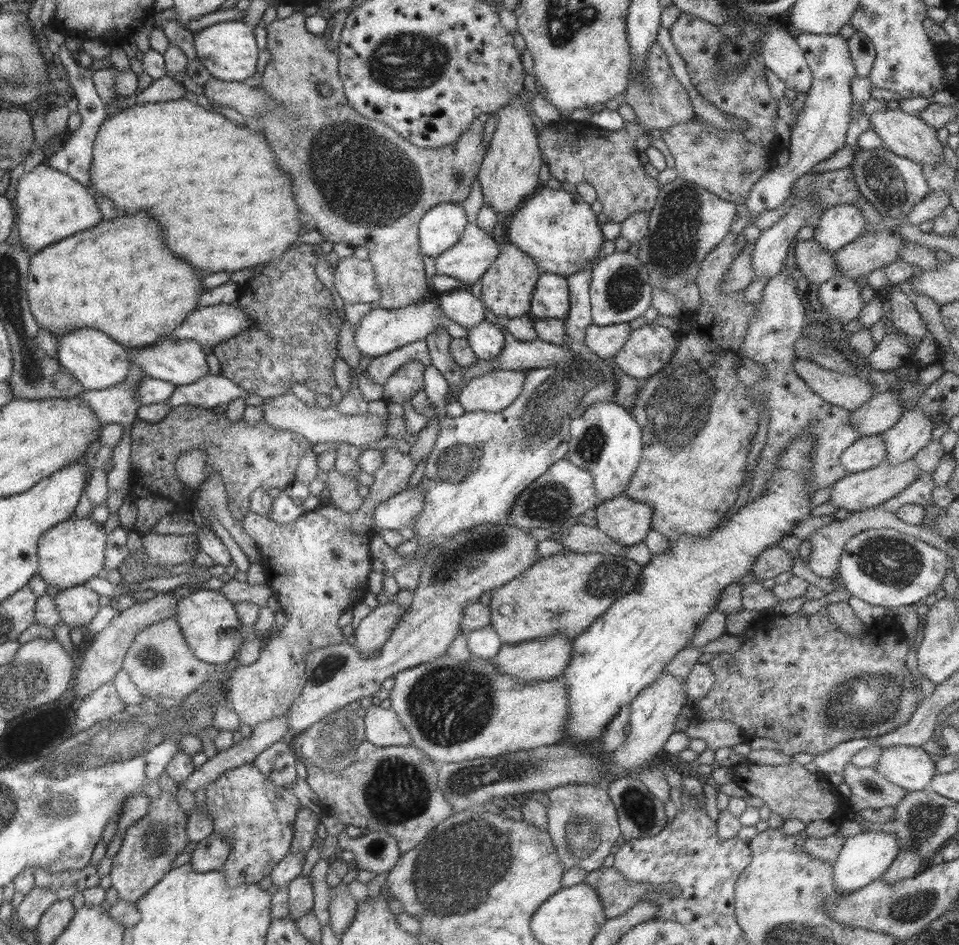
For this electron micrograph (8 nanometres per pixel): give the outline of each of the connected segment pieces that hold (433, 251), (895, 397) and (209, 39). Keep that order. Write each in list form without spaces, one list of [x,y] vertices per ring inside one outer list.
[[[440,203],[425,212],[419,222],[419,241],[423,256],[440,256],[460,240],[466,226],[467,214],[462,205],[456,203]]]
[[[884,392],[852,411],[853,425],[864,435],[880,435],[892,428],[903,415],[904,402],[898,392]]]
[[[224,21],[211,24],[194,34],[194,48],[197,58],[210,72],[211,76],[223,81],[251,81],[256,72],[258,46],[253,28],[240,21]]]

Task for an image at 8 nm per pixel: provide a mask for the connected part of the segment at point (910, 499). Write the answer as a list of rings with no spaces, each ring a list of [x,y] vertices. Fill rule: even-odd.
[[[934,471],[923,474],[910,484],[906,490],[900,492],[898,496],[890,498],[890,500],[887,500],[881,505],[892,512],[897,512],[898,508],[904,504],[919,504],[923,507],[927,507],[927,505],[934,506],[932,502],[932,491],[935,487],[934,478],[932,478],[933,474]]]

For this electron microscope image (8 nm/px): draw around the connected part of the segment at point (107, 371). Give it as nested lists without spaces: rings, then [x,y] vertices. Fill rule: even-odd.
[[[78,328],[58,338],[58,356],[62,368],[70,372],[85,390],[102,390],[122,383],[130,372],[130,352],[104,332],[94,328]]]

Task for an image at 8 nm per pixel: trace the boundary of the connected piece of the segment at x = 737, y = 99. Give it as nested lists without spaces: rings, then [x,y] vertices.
[[[680,13],[669,28],[671,42],[684,59],[688,74],[696,90],[724,113],[744,119],[749,127],[744,130],[720,129],[706,126],[700,121],[688,121],[672,125],[662,132],[675,160],[677,176],[706,188],[726,202],[744,204],[752,187],[770,169],[777,165],[778,153],[786,144],[776,136],[777,100],[767,81],[767,66],[760,55],[752,55],[737,73],[726,73],[723,79],[717,70],[717,56],[721,44],[727,40],[719,27],[697,16]]]

